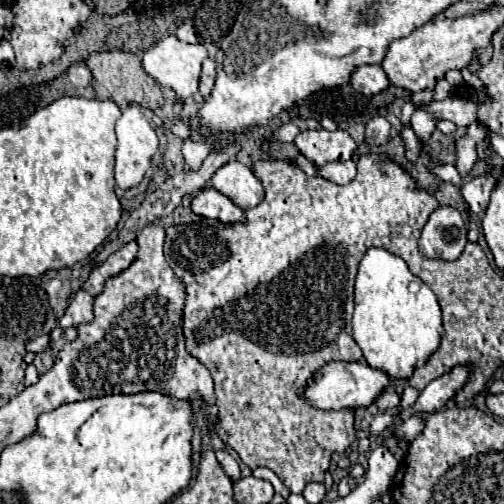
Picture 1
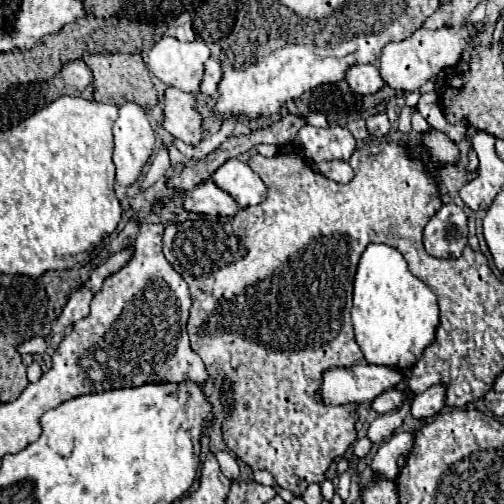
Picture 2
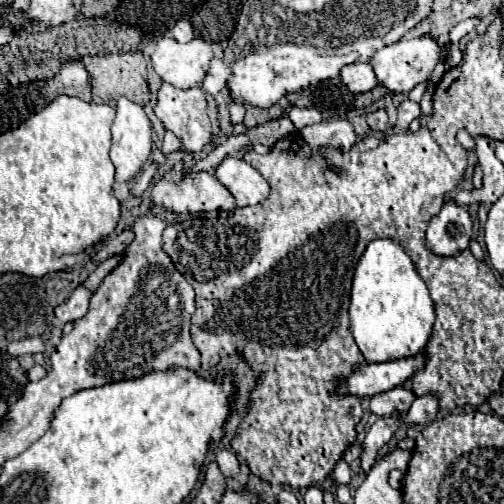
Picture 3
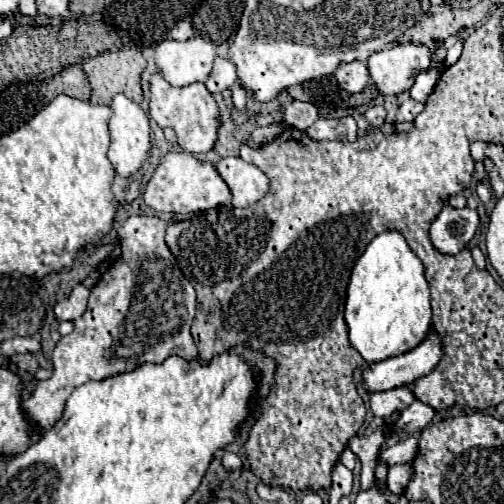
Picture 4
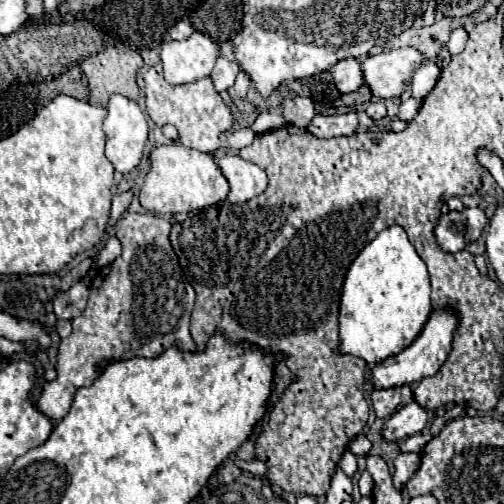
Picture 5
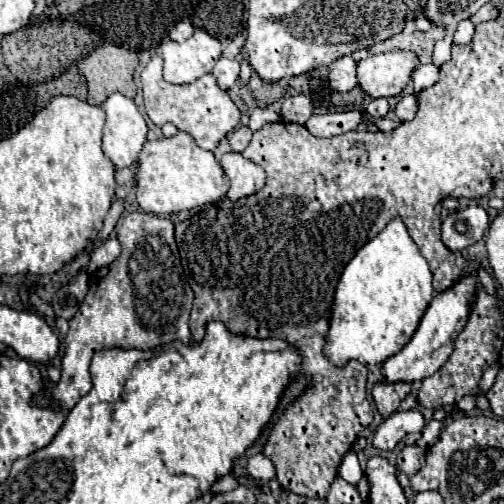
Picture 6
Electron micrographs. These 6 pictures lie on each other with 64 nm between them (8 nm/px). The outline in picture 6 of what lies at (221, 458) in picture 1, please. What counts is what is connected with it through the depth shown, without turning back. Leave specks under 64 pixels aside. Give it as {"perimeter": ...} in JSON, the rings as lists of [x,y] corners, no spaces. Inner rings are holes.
{"perimeter":[[[266,454],[252,456],[250,462],[248,462],[248,472],[250,472],[252,478],[262,480],[262,482],[276,478],[276,466],[274,466],[274,462]]]}

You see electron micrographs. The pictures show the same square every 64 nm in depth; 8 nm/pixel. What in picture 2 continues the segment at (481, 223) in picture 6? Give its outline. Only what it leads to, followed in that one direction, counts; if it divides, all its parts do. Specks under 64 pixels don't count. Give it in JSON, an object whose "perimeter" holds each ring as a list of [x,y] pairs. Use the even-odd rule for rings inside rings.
{"perimeter":[[[444,204],[424,228],[424,248],[436,258],[458,258],[468,244],[468,218],[456,204]]]}

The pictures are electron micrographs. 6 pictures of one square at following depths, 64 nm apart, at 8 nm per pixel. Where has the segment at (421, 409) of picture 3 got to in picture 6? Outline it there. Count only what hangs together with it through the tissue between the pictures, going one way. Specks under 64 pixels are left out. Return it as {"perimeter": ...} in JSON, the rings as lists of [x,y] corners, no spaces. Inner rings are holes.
{"perimeter":[[[418,410],[396,412],[378,426],[372,438],[372,446],[376,450],[394,450],[396,440],[400,442],[408,432],[420,432],[422,428],[424,428],[424,418]]]}

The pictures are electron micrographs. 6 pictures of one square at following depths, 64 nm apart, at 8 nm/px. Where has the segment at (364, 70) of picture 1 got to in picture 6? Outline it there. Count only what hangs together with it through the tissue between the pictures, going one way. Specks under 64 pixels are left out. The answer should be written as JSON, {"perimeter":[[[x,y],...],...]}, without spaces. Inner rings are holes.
{"perimeter":[[[342,56],[330,64],[330,74],[328,74],[330,88],[334,92],[348,92],[352,90],[356,82],[356,62],[350,56]]]}

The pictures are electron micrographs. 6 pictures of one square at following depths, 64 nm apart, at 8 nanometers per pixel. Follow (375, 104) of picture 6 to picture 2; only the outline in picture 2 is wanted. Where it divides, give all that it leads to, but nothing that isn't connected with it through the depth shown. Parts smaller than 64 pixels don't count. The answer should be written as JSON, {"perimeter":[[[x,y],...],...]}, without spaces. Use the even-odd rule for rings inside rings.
{"perimeter":[[[374,114],[366,120],[366,124],[368,124],[370,134],[376,138],[384,138],[390,132],[390,122],[388,122],[386,114]]]}

